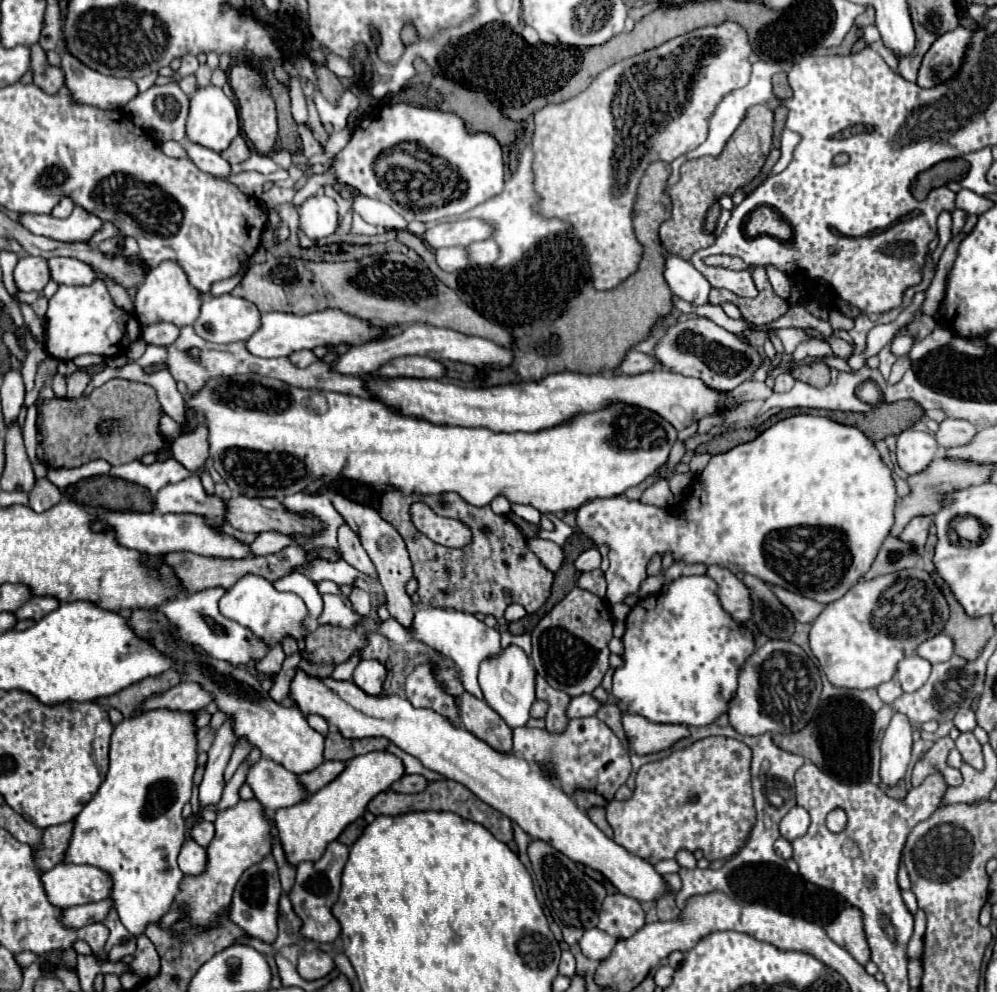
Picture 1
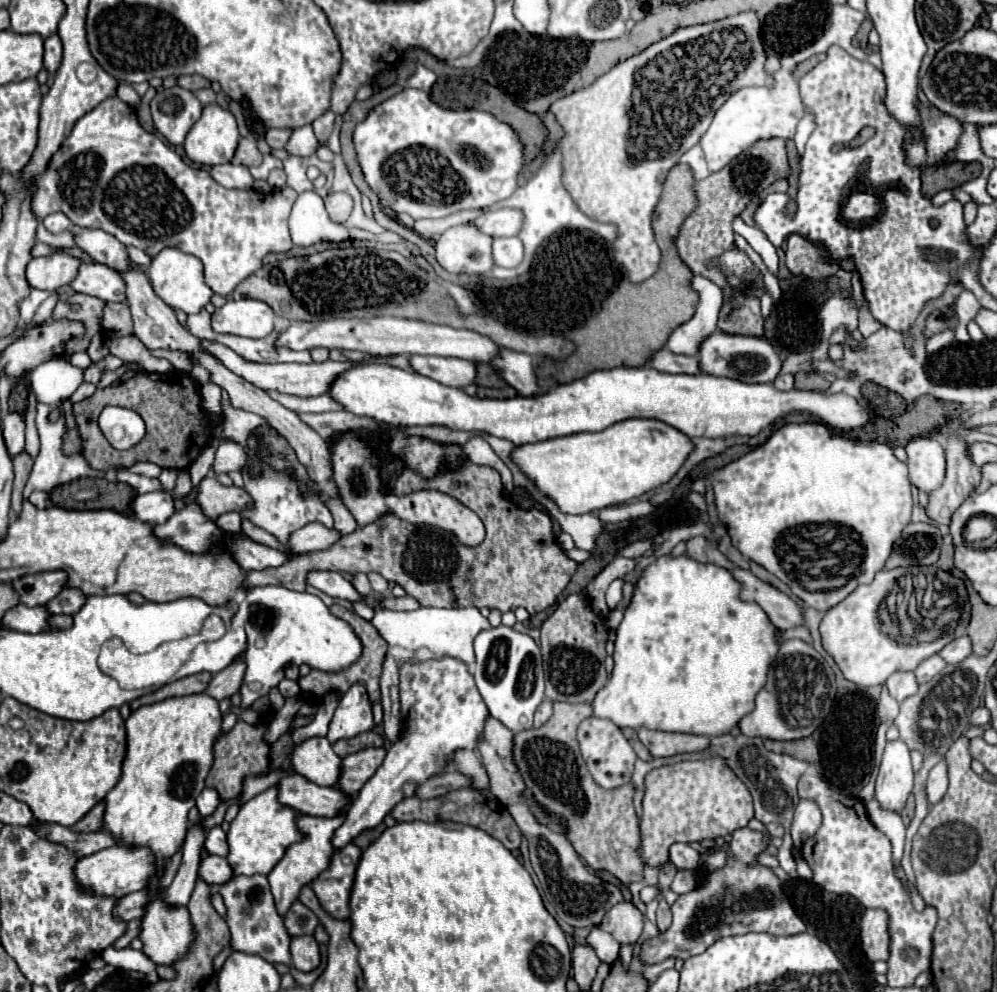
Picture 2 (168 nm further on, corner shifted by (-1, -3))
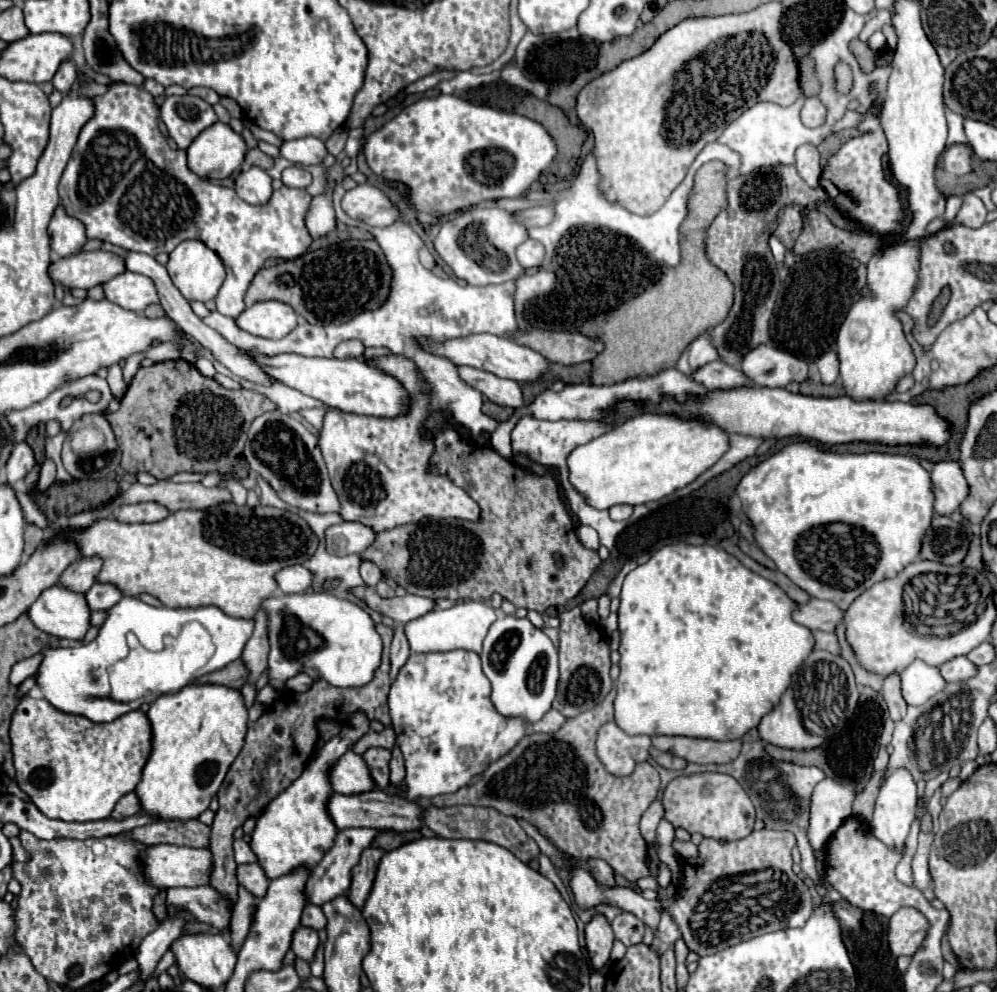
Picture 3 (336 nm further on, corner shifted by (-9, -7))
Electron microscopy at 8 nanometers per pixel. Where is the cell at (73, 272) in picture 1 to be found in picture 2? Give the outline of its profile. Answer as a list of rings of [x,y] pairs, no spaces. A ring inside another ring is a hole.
[[[80,264],[78,276],[70,282],[70,288],[74,292],[90,294],[96,298],[102,298],[106,302],[124,302],[126,300],[126,288],[122,278],[116,270],[108,268],[106,264]]]

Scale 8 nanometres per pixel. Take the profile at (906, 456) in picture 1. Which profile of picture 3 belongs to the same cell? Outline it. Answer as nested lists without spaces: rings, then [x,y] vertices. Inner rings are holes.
[[[938,462],[934,464],[932,490],[934,490],[934,510],[940,516],[950,516],[958,512],[962,500],[968,496],[968,484],[958,462]]]

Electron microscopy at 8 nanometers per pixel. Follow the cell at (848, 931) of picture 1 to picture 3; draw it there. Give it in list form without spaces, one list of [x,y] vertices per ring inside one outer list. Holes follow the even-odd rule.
[[[900,908],[890,918],[888,942],[894,956],[912,956],[924,942],[930,924],[916,908]]]

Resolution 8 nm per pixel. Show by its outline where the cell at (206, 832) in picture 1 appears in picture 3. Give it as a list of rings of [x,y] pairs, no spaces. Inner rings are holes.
[[[236,840],[234,842],[234,858],[238,864],[252,864],[256,862],[256,856],[246,840]]]

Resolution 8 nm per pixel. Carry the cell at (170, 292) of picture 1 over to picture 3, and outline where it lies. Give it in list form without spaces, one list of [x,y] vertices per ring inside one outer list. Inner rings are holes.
[[[184,240],[182,244],[178,244],[170,254],[166,268],[174,286],[182,292],[186,300],[200,300],[200,302],[212,300],[226,278],[226,270],[220,256],[214,250],[206,248],[206,244],[202,244],[200,240]]]

